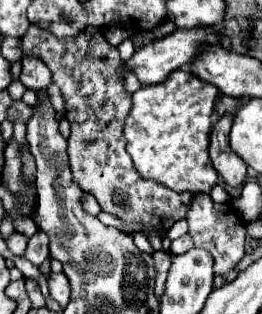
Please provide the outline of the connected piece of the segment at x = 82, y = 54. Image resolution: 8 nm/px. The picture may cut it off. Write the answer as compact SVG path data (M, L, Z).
M31 23L27 35L23 35L23 53L41 57L53 73L53 83L63 93L67 119L71 121L71 135L67 139L69 165L79 187L93 195L103 211L123 219L125 233L135 233L145 225L165 237L175 221L185 219L193 195L171 191L161 183L143 179L135 171L125 149L127 141L123 139L123 123L131 111L131 93L125 91L125 67L117 47L107 43L97 27L87 27L75 37L59 39Z

